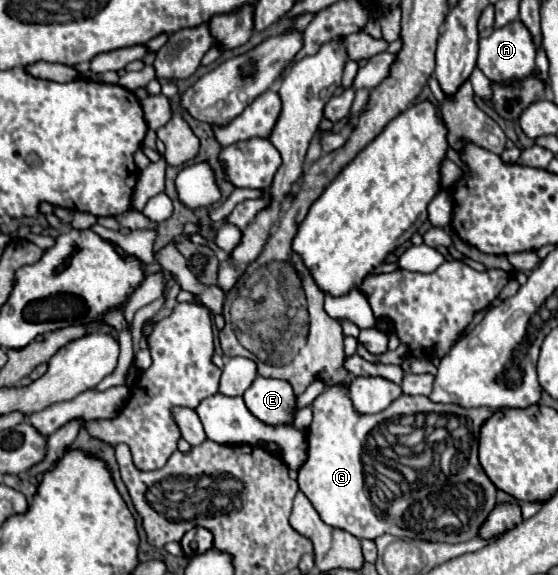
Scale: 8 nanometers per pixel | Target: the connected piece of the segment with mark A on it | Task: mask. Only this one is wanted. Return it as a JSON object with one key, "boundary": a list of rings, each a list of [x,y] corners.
{"boundary":[[[514,20],[504,28],[494,30],[488,38],[480,40],[476,66],[492,82],[508,82],[520,76],[528,76],[534,70],[534,58],[536,58],[536,44],[532,40],[530,30],[520,20]]]}

